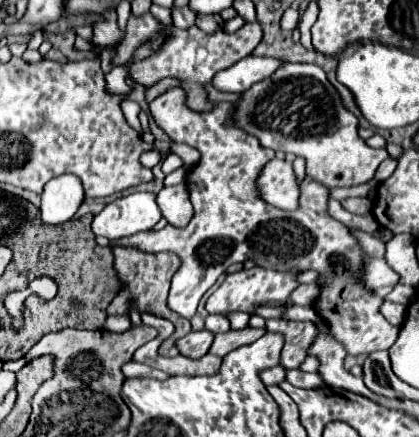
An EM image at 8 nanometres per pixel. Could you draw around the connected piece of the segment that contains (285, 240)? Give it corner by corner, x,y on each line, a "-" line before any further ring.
171,88
169,92
161,94
149,104
151,116
157,122
157,126
173,140
173,142
185,142
193,148
199,150
201,158
199,162
189,168
187,172
187,188
191,194
191,202
195,206
195,216
191,218
187,228
173,228
167,226
159,232
139,232
129,238
121,238
115,242
109,242
109,246
129,246
137,250
171,250
181,258
181,268
173,276
171,282
171,310
181,314
183,318
191,318
197,311
198,304
202,296
211,288
217,278
225,272
225,266
235,264
235,262
245,262
247,258
253,260
261,268
273,268
273,270
283,270
283,272
305,272
305,270
317,270
319,272
319,288
321,288
321,298
315,300
315,312
323,318
323,322
331,328
333,336
345,346
347,354
359,356
359,354
371,354
375,350
387,350
399,336
399,328
391,326
383,314
379,312
383,298
379,298
373,290
369,290
363,284
363,262
367,254
361,250
357,238
353,236
351,228
345,224
337,222
333,216
327,212
327,202
329,202
329,188
323,186
321,182
315,182
313,178
305,176
305,180
300,185
300,195
303,204
295,212
281,212
273,208
271,204
263,202
259,196
251,194
255,190
255,178
259,176
261,168
273,158
273,150
261,146
261,142
247,134
245,130
239,130
239,126
231,126
231,110
235,108
233,102
219,102
211,112
191,112
185,104
185,94
181,88

